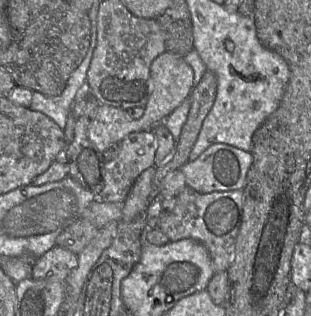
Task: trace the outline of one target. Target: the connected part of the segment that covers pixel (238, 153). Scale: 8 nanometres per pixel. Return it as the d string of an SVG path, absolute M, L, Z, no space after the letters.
M215 143L180 169L188 187L199 193L211 193L242 190L251 164L251 152Z

